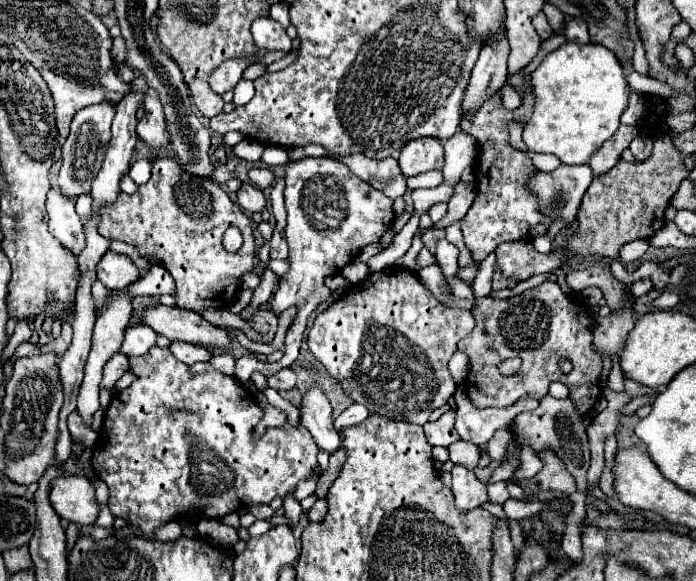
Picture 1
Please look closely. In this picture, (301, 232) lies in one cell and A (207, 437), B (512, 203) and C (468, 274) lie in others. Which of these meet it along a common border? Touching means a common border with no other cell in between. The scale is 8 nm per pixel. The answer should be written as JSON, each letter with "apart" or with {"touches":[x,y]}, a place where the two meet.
{"A":{"touches":[239,381]},"B":"apart","C":"apart"}

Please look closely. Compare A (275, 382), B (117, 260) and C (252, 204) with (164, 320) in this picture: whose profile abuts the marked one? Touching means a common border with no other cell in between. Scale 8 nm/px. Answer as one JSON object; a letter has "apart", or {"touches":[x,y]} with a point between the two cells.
{"A":"apart","B":"apart","C":"apart"}

